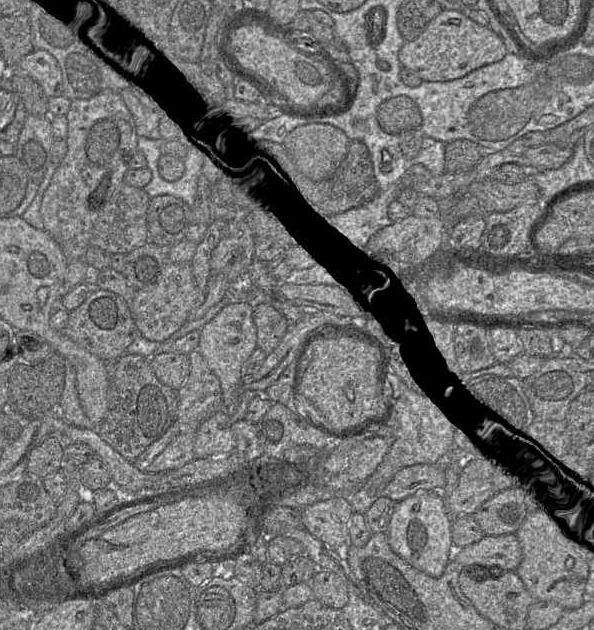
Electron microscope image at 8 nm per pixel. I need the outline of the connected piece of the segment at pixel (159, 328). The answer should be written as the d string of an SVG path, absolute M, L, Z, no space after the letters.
M166 263L156 283L136 290L130 303L130 312L137 330L149 341L164 342L185 324L197 295L191 264Z

